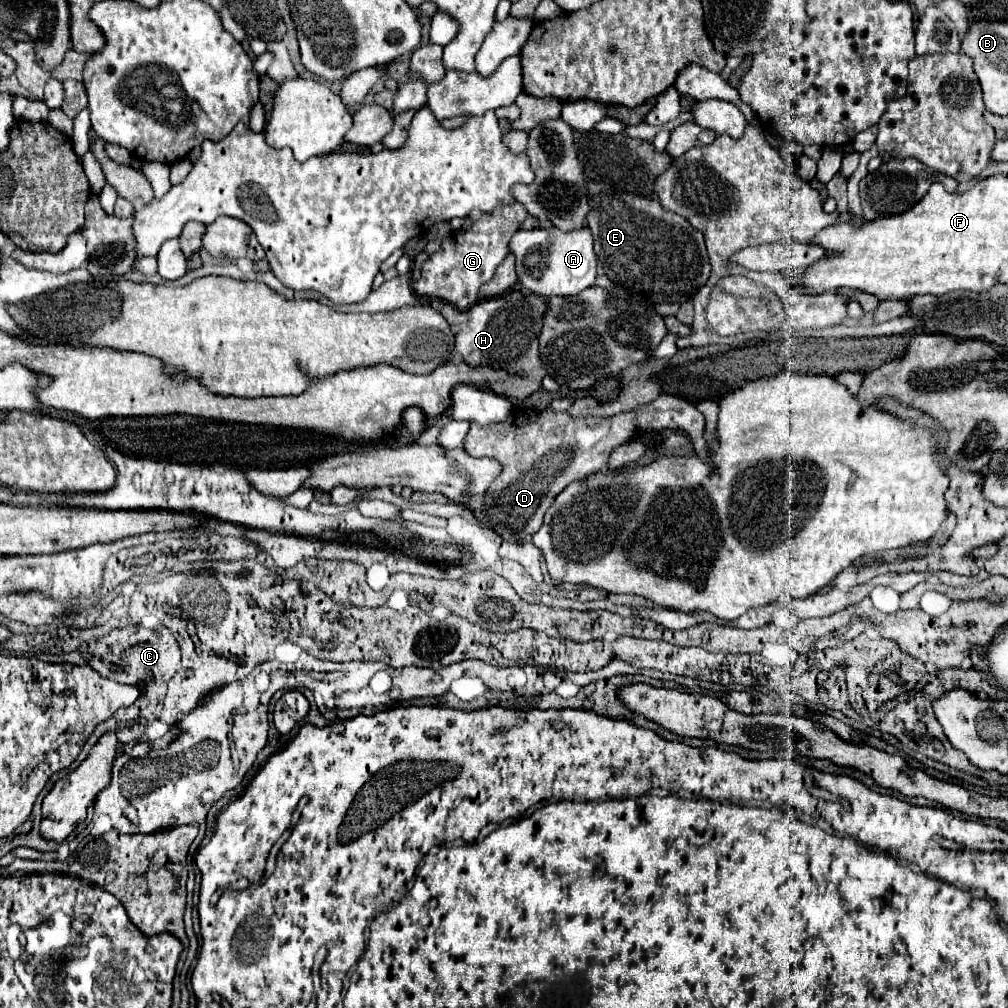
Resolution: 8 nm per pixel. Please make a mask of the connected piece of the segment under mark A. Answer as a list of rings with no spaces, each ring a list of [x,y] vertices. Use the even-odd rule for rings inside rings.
[[[558,228],[546,230],[518,230],[512,236],[510,250],[516,256],[516,272],[526,290],[538,296],[570,296],[580,294],[596,280],[596,254],[592,248],[590,228],[562,232]]]

